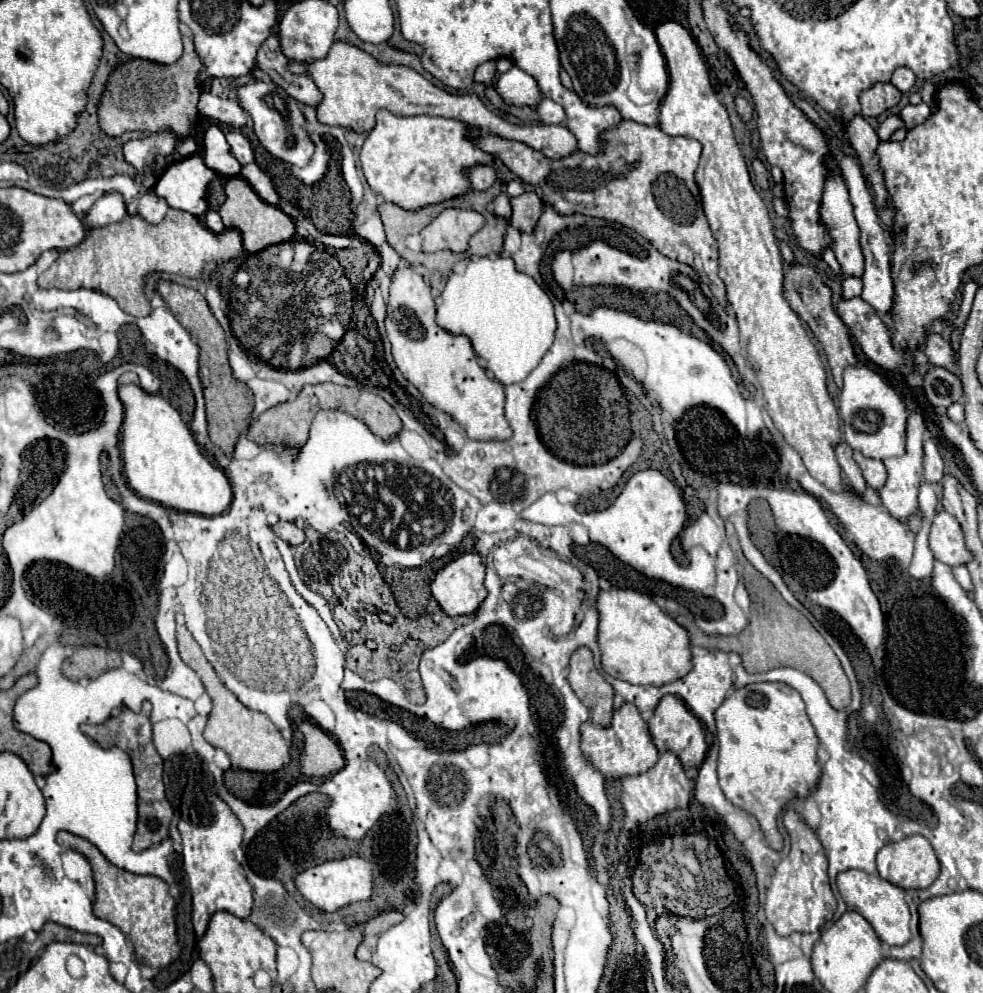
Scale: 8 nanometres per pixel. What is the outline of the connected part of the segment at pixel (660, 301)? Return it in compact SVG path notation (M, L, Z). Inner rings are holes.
M598 285L598 287L574 287L570 293L566 293L566 299L582 315L590 315L596 307L610 307L610 309L618 309L618 311L626 311L630 315L636 315L644 321L652 319L652 321L662 321L662 323L668 323L668 325L676 325L684 333L690 333L690 335L694 335L694 337L698 337L706 343L710 341L708 335L698 325L694 325L692 317L668 293L646 293L646 291L632 291L632 289L624 289L624 287Z

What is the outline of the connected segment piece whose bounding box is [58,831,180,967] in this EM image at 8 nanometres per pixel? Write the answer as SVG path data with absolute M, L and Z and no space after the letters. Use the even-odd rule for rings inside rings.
M66 831L58 833L58 843L62 847L82 853L92 865L94 883L96 883L94 915L116 925L134 943L134 953L140 965L168 967L180 955L180 947L176 939L174 899L168 893L166 881L154 875L134 875L124 869L118 869L90 841L76 837L72 833Z

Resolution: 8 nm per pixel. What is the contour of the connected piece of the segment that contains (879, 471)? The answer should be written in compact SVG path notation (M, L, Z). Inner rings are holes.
M854 451L854 459L856 459L856 463L860 465L868 487L872 487L872 489L876 489L876 491L882 489L884 483L886 483L884 463L882 463L882 461L876 461L876 459L868 459L868 457L864 457L860 451Z

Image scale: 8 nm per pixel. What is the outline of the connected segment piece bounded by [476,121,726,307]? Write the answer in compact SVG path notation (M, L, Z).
M620 121L612 129L602 131L600 139L604 147L596 155L574 151L560 159L548 159L520 141L494 135L482 135L476 143L486 153L498 155L524 183L540 187L544 203L548 199L556 213L580 213L616 221L648 239L662 255L688 263L708 283L720 305L726 307L724 283L718 277L718 243L702 211L700 191L694 179L702 153L700 141L692 137L670 137L660 127L634 121Z

